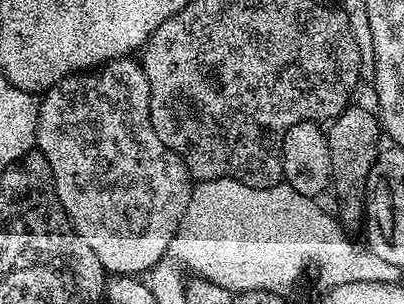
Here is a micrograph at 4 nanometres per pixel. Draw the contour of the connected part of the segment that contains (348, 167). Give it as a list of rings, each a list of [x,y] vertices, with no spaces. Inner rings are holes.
[[[351,105],[341,111],[325,128],[330,150],[330,178],[332,191],[338,198],[337,218],[347,232],[361,228],[366,214],[366,178],[372,173],[372,165],[378,160],[378,152],[384,143],[380,119],[373,110]]]

